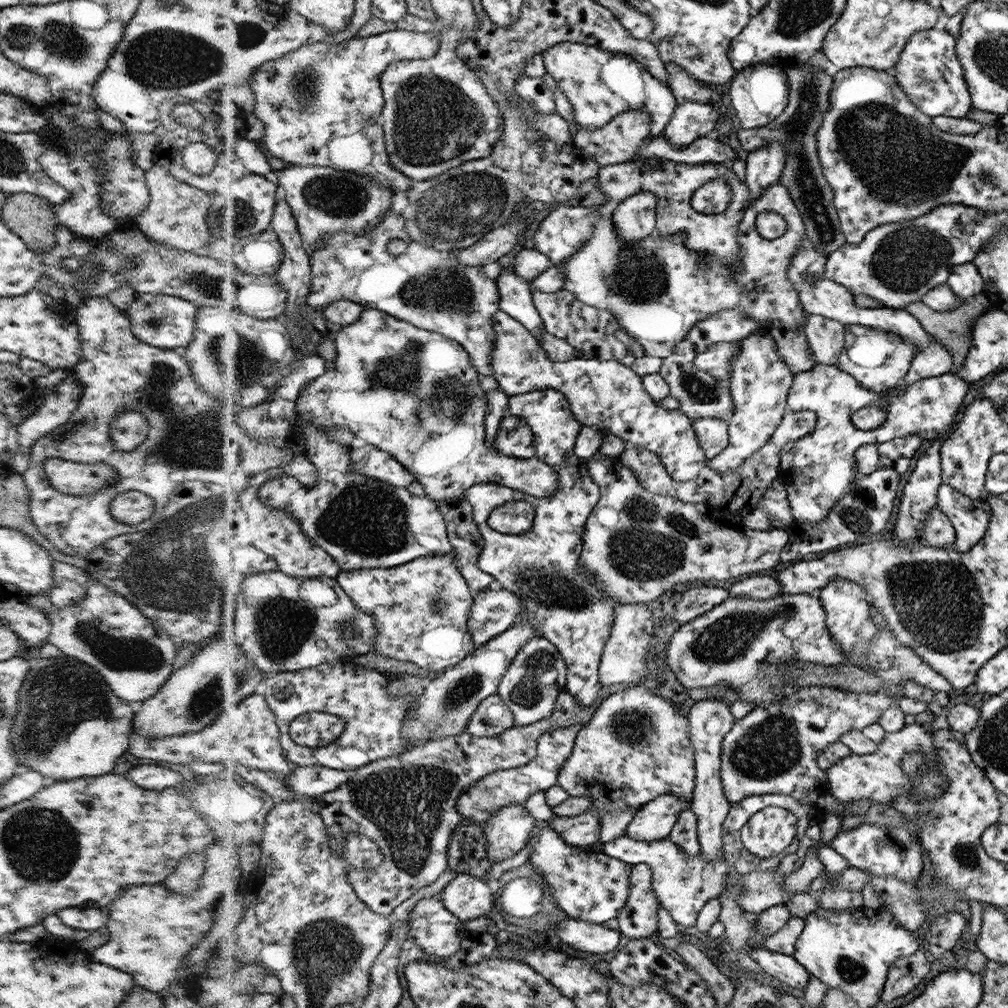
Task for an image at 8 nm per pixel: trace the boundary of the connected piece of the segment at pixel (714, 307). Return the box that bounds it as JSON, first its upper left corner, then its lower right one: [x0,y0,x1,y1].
[560,182,818,374]

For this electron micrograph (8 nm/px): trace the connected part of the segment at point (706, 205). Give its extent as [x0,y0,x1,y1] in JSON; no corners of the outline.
[691,177,732,214]

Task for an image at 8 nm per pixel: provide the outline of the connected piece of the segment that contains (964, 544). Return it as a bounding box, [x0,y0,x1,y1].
[937,484,992,552]

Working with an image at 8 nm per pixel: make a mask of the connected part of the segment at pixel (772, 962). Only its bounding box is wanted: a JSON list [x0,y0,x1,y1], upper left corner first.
[749,947,809,992]

